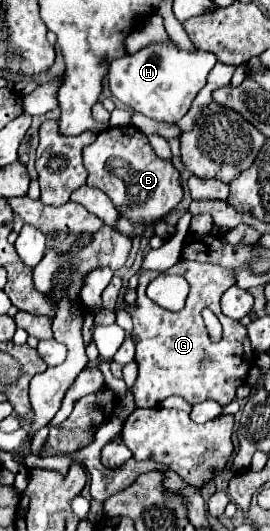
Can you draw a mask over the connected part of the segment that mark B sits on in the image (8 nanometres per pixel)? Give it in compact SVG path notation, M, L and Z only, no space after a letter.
M134 126L106 128L96 142L84 148L84 166L88 170L88 184L106 192L106 196L120 204L122 216L134 222L152 222L164 218L182 200L180 172L170 160L154 154L144 132Z

